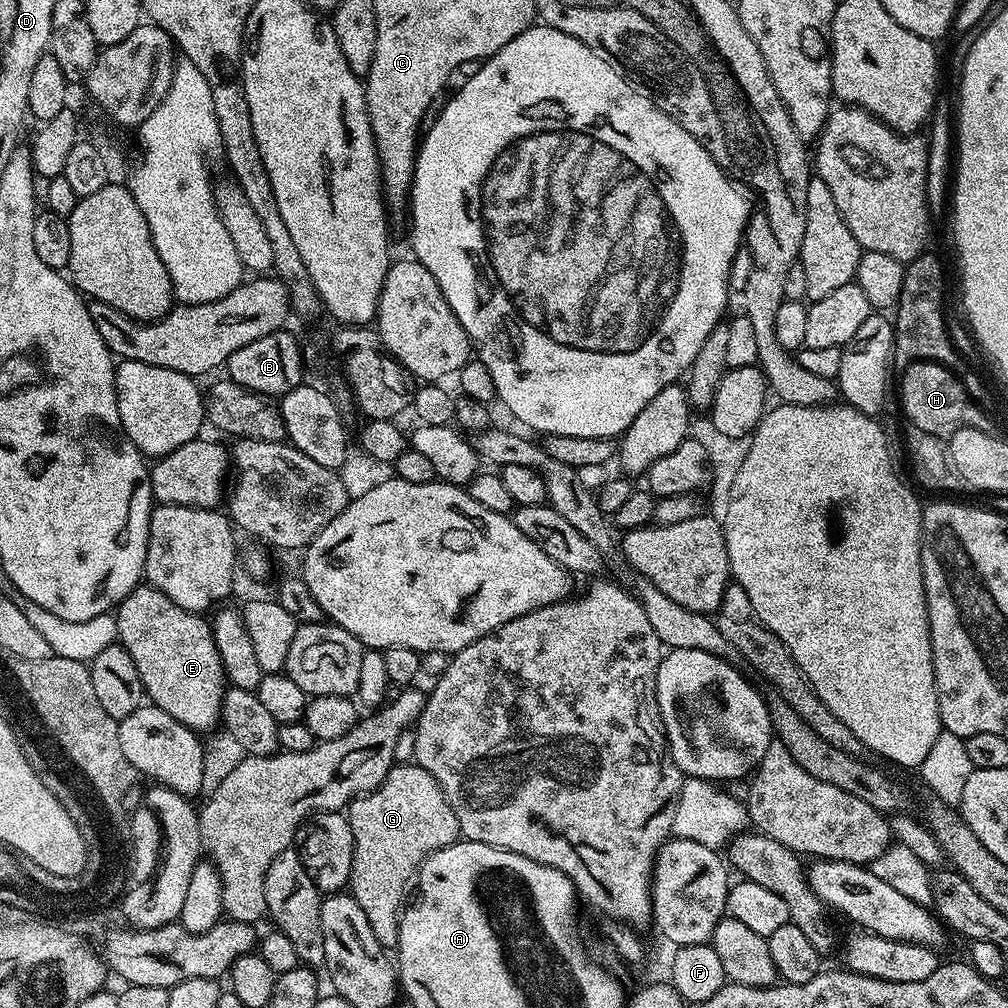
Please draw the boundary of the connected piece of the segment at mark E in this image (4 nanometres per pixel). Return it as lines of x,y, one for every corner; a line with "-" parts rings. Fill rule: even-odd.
147,582
133,590
118,605
114,615
119,647
134,658
145,697
197,734
217,727
226,681
218,646
214,646
211,623
199,612
182,610
178,602
170,602
162,590

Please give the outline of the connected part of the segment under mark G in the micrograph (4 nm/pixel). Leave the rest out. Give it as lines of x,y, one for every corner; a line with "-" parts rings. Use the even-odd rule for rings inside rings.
414,762
397,763
386,774
386,778
372,792
359,796
346,809
350,830
354,834
354,858
352,859
352,878
350,895
357,900
366,919
382,948
392,950
400,937
400,917
405,907
404,891
417,879
420,867
427,856
455,844
461,839
460,823
446,802
446,794
434,782
434,778
422,766

